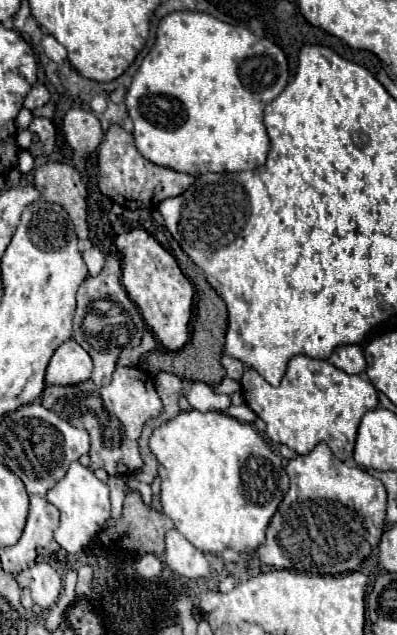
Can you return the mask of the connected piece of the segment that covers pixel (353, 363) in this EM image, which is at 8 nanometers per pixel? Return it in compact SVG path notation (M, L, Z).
M357 344L337 346L333 350L333 354L327 358L327 362L331 362L333 366L345 370L347 374L361 374L363 368L365 368L363 352L361 352L361 346L357 346Z

